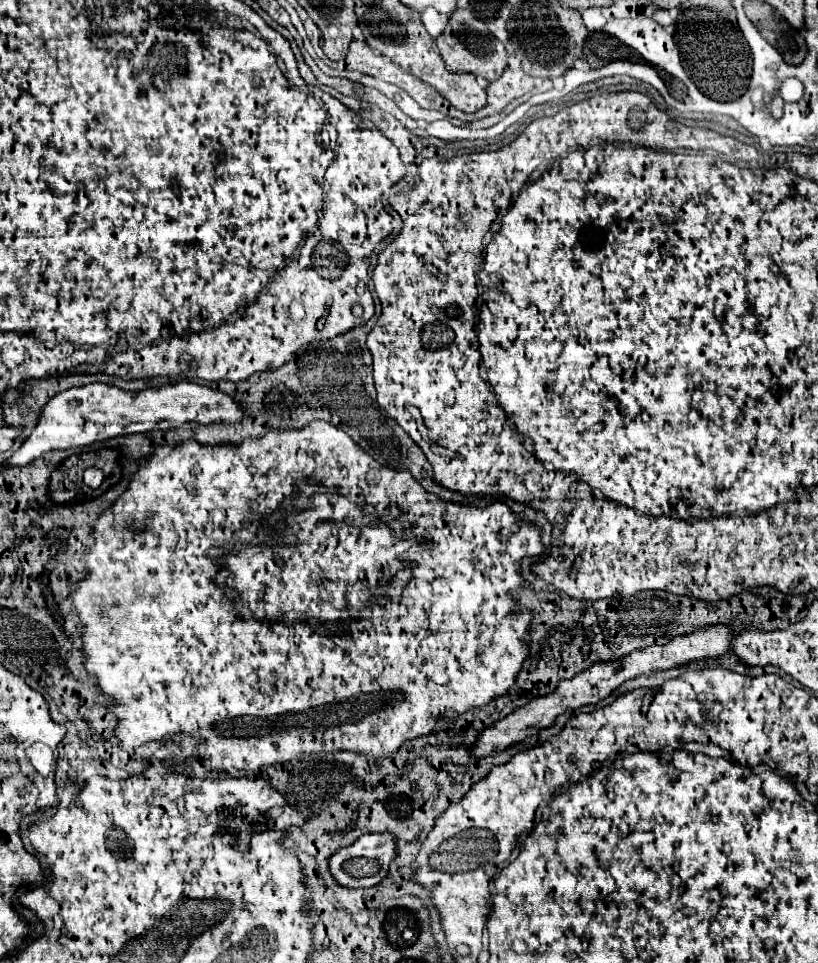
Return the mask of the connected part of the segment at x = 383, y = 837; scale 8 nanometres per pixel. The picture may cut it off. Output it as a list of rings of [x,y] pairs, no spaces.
[[[372,833],[372,835],[362,835],[358,837],[352,845],[338,849],[330,861],[330,875],[346,889],[364,889],[364,887],[374,887],[378,885],[386,873],[388,865],[396,855],[396,839],[388,833]]]

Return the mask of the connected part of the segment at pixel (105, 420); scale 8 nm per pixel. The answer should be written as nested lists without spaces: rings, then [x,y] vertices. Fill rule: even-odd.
[[[92,383],[84,387],[72,387],[54,395],[40,411],[38,423],[32,429],[30,437],[24,439],[20,449],[10,457],[2,471],[14,467],[28,467],[34,459],[48,451],[86,447],[92,443],[102,443],[118,435],[130,433],[148,433],[152,429],[176,429],[186,421],[194,423],[236,423],[242,419],[238,405],[222,391],[196,385],[196,383],[178,383],[166,385],[160,389],[144,391],[124,391],[106,383]]]

